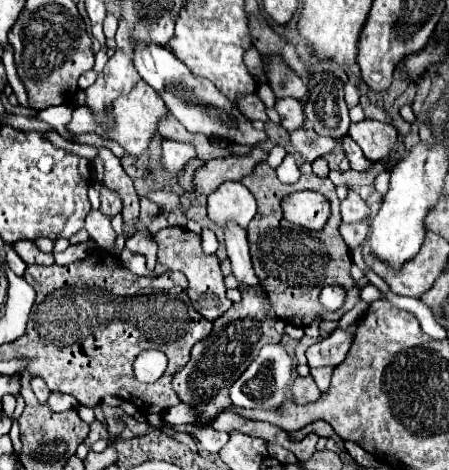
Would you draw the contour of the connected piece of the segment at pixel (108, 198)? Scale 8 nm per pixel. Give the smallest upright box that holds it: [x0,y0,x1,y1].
[100,183,122,215]

